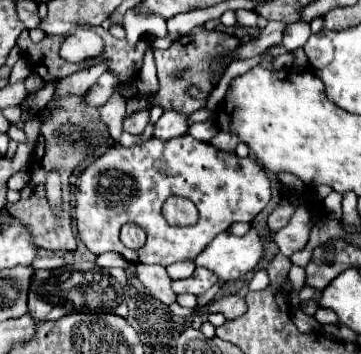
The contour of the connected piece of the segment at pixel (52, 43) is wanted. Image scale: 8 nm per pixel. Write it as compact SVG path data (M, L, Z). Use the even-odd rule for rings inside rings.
M24 29L16 41L16 47L22 49L24 57L30 61L30 67L34 65L34 71L38 75L42 75L44 79L66 77L74 71L80 71L82 67L88 67L88 65L80 65L80 63L68 63L66 59L62 59L58 55L60 43L62 43L62 37L46 35L38 45L34 45L28 37L28 29Z

